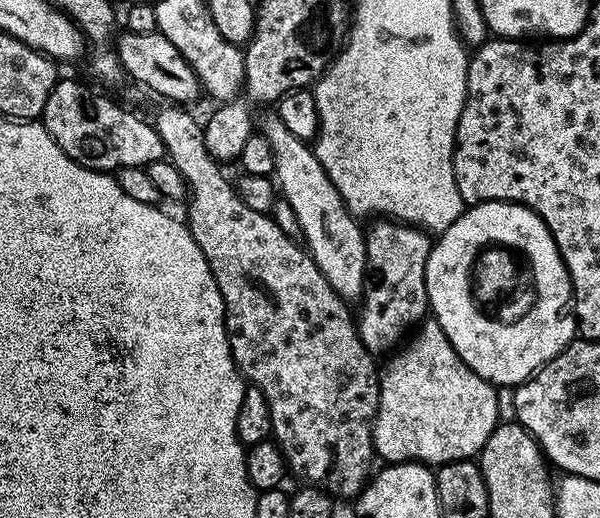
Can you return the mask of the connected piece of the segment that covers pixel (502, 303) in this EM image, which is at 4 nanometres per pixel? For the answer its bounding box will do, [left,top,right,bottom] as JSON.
[426,200,578,386]

